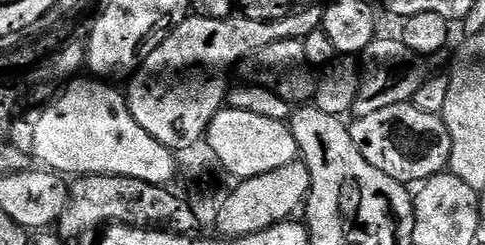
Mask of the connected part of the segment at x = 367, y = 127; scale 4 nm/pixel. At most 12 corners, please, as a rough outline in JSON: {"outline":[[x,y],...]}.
{"outline":[[408,101],[349,126],[359,156],[406,184],[449,170],[441,114]]}

